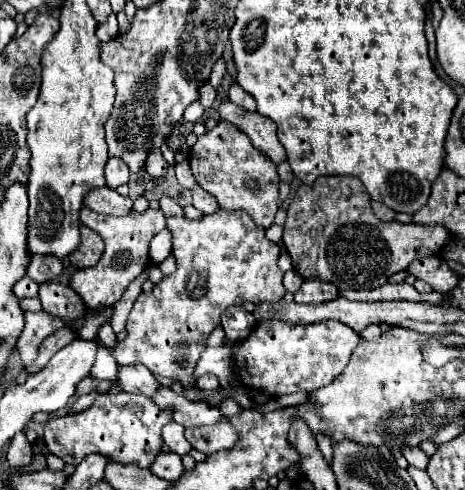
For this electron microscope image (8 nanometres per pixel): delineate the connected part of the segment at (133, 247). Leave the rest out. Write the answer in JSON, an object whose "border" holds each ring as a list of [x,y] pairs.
{"border":[[[85,207],[81,211],[81,219],[83,225],[91,227],[101,235],[101,239],[105,241],[105,253],[95,267],[77,271],[71,277],[71,287],[83,297],[89,309],[115,305],[121,299],[123,291],[127,289],[127,283],[137,279],[149,265],[149,243],[161,229],[165,229],[165,215],[161,209],[147,209],[143,213],[131,209],[123,217],[111,217],[111,215],[99,215]]]}

